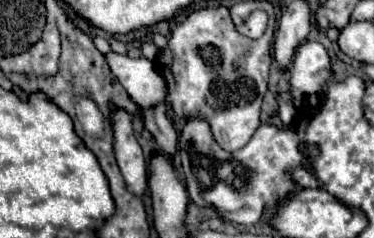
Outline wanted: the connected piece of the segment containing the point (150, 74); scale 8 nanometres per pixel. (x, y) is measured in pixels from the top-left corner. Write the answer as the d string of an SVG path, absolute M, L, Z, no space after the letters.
M115 51L105 53L105 59L113 71L113 75L121 81L121 85L127 89L129 97L141 107L155 107L157 103L165 101L167 87L165 79L159 75L157 67L145 59L131 59L127 55L119 55Z

